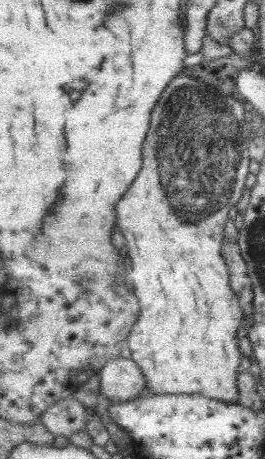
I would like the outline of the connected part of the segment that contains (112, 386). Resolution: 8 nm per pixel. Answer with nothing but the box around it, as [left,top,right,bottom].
[100,358,146,403]

